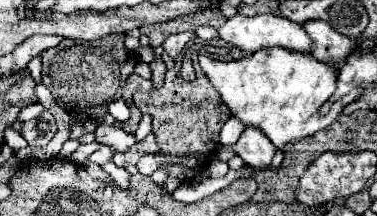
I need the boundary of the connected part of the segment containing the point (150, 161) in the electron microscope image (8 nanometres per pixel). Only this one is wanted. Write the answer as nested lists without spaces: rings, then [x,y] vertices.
[[[148,154],[148,156],[144,156],[138,164],[136,164],[138,170],[140,170],[140,174],[146,174],[146,176],[150,176],[154,170],[158,170],[158,166],[162,164],[162,162],[170,162],[170,156],[158,156],[158,154]]]

